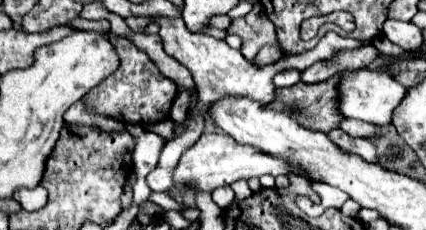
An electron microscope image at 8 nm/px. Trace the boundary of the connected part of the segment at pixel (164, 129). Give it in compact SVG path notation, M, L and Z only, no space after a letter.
M170 118L164 120L164 122L158 122L158 124L150 124L150 126L146 126L146 130L156 132L156 134L160 134L166 140L170 140L174 136L174 128L172 128L172 120Z

